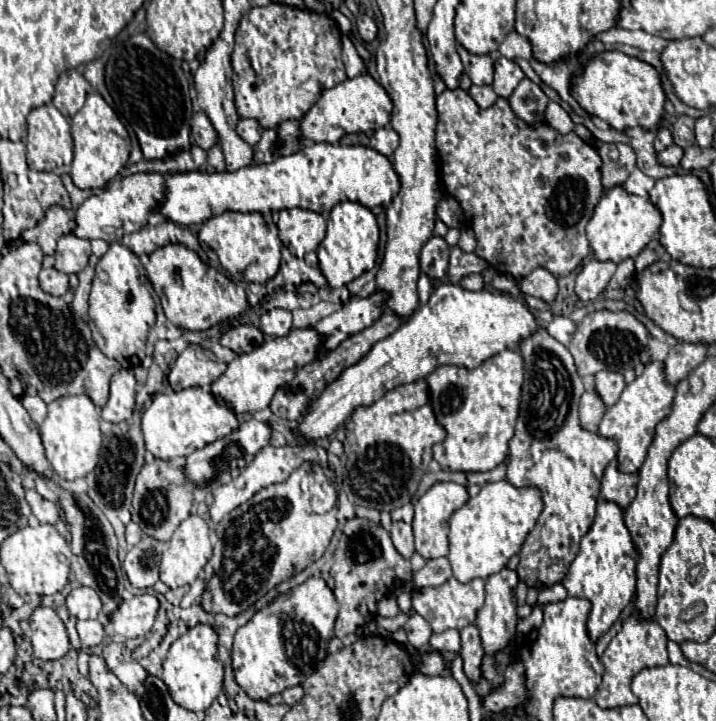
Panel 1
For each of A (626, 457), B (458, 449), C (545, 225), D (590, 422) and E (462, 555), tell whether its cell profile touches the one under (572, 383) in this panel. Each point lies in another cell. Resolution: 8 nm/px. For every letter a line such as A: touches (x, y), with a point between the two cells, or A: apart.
A: touches (611, 439)
B: touches (519, 402)
C: apart
D: touches (578, 415)
E: touches (539, 514)

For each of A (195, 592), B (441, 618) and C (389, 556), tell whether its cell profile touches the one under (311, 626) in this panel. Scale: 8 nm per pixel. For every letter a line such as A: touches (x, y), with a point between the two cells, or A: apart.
A: apart
B: apart
C: touches (337, 612)

